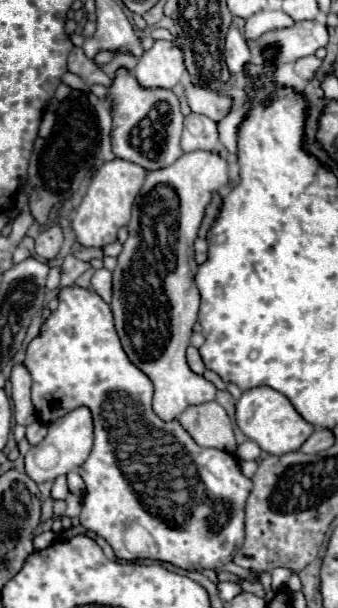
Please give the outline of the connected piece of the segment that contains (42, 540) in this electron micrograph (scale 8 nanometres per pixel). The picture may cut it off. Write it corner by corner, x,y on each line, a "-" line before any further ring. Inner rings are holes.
47,531
34,536
35,550
42,550
53,544
57,540
53,531

